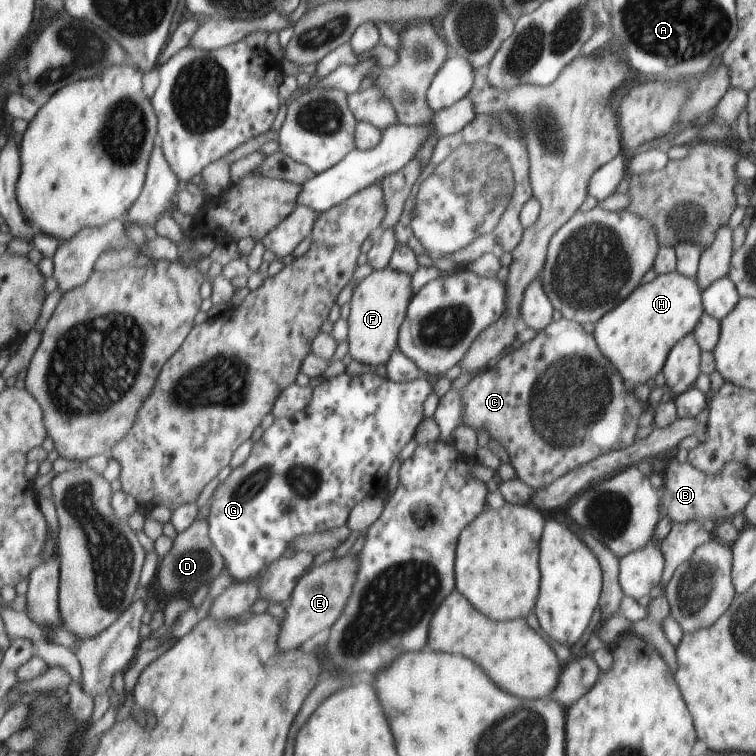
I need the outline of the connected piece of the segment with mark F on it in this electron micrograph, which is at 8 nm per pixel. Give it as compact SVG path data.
M386 267L372 271L354 286L346 319L348 353L352 360L367 365L372 370L388 363L387 358L395 348L395 340L398 340L397 328L404 323L403 316L406 316L405 306L411 296L410 278L409 273L394 272Z

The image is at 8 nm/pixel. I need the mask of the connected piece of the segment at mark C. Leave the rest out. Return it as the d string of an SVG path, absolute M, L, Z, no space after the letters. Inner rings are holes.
M561 317L559 320L553 320L550 324L547 324L542 330L537 331L537 335L532 340L525 342L520 348L517 348L517 350L513 350L510 354L501 354L493 363L474 375L473 378L458 391L460 402L462 403L460 424L469 427L471 430L475 431L475 433L485 430L489 440L497 442L501 448L505 449L509 457L508 463L515 471L515 478L523 482L527 487L537 490L540 487L545 487L551 482L554 482L568 471L579 468L579 466L594 460L600 455L609 453L614 449L621 449L627 445L631 445L635 428L637 428L635 422L639 420L639 414L641 414L641 410L645 409L645 404L635 402L635 400L633 400L633 394L625 390L625 384L623 384L621 380L620 374L615 370L614 366L611 365L611 362L607 361L606 358L602 356L601 350L598 349L597 342L595 342L592 334L584 332L582 326L579 325L577 321L571 321L567 317Z

